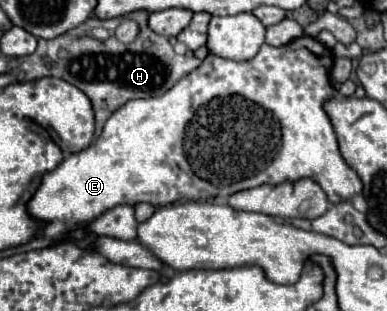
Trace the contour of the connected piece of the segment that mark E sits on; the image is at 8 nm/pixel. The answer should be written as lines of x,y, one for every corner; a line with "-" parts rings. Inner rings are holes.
298,37
296,41
288,43
288,45
282,45
282,47
272,47
272,45
262,45
258,55
248,59
248,61
230,61
230,59
222,59
218,55
208,55
202,65
198,69
194,69
192,73
184,75
172,89
168,89
162,97
152,97
152,99
134,99
134,101
128,101
126,105
122,105
120,109
116,109
110,119
106,121
104,129
102,129
102,135
92,141
90,147
86,147
84,151
80,153
74,153
74,155
68,155
62,159
62,163
58,165
58,169
52,169
50,173
46,173
46,177
42,177
42,185
36,189
34,197
30,199
30,205
28,205
28,215
40,223
52,223
52,221
62,221
62,223
88,223
92,219
96,219
98,215
102,215
106,209
112,209
116,205
138,205
138,203
150,203
154,207
162,207
162,205
170,205
170,203
176,203
182,199
182,195
178,191
160,191
160,167
164,165
176,165
178,171
182,171
194,185
194,193
196,197
192,201
198,201
198,199
206,199
208,197
228,197
236,191
244,191
244,189
250,189
250,187
258,187
258,185
264,185
264,183
270,183
270,185
278,185
282,181
298,181
302,177
310,177
314,181
320,181
320,175
324,175
326,171
326,185
324,187
324,193
328,195
328,201
330,203
342,203
342,201
350,201
352,197
360,195
362,193
362,187
360,187
360,177
354,169
350,169
350,165
346,165
346,161
342,159
340,151
338,151
338,143
336,143
336,133
330,125
330,119
328,115
324,113
322,109
322,103
330,97
334,97
334,89
332,89
332,83
330,83
330,67
332,67
332,53
322,45
318,43
316,39
312,37

